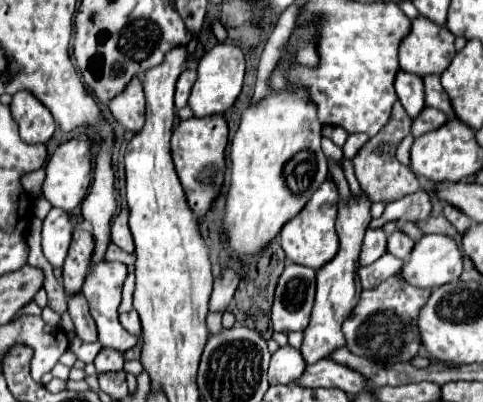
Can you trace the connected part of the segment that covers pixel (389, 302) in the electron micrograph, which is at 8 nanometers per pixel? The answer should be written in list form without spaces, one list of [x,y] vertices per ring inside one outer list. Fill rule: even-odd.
[[[397,271],[391,279],[385,279],[379,287],[363,291],[359,303],[343,323],[347,349],[355,355],[367,357],[375,363],[403,363],[411,361],[421,351],[417,315],[427,303],[431,289],[411,287]]]

